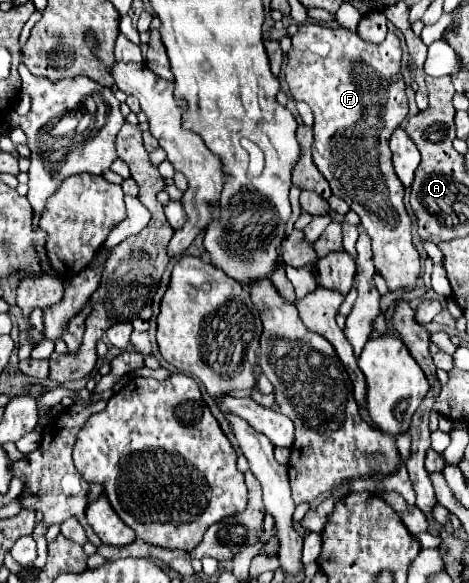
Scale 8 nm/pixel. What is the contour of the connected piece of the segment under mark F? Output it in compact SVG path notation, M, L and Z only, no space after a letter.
M301 24L291 38L293 48L287 54L285 80L295 102L305 102L315 116L313 162L331 184L335 196L345 200L359 214L361 226L371 238L375 270L385 278L389 292L411 288L421 274L419 252L411 244L411 218L403 206L403 184L391 164L389 138L407 116L405 80L401 76L401 46L395 32L389 32L381 44L367 44L347 28L329 28L321 24Z

